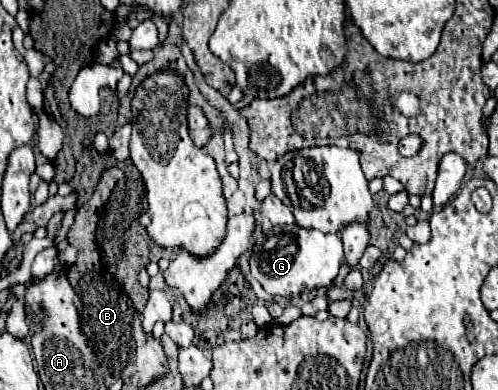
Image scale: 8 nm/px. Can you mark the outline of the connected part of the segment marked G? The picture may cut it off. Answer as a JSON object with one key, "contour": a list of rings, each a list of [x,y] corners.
{"contour":[[[275,225],[265,231],[253,247],[251,275],[261,287],[279,297],[297,297],[305,289],[329,287],[343,263],[341,237],[335,233],[321,233],[315,229],[301,229],[297,225]]]}

